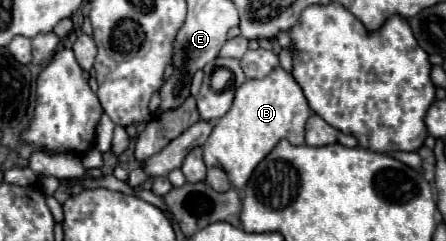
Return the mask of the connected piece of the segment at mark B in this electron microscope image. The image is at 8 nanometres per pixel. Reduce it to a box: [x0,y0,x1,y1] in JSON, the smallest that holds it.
[203,65,311,189]

